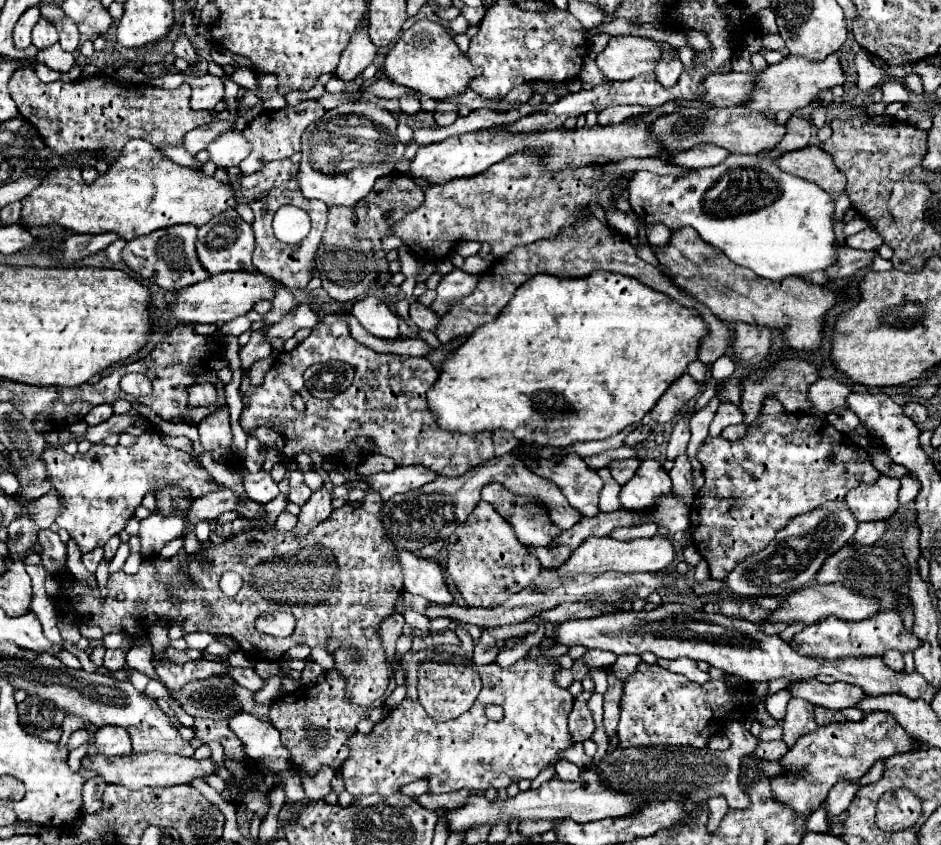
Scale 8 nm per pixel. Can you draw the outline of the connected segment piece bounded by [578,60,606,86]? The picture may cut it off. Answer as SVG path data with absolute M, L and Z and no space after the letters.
M586 60L586 62L584 62L584 68L582 68L582 72L580 72L578 78L584 80L584 82L588 82L588 84L592 84L592 86L596 86L596 84L606 84L606 80L604 80L604 76L600 74L600 70L596 68L594 60Z

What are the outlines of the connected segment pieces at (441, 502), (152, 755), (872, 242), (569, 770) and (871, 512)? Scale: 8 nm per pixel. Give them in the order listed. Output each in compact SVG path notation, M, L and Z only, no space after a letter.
M504 454L468 470L464 476L458 478L438 476L432 484L390 498L382 508L382 524L386 528L388 538L394 542L398 550L408 550L408 552L416 552L436 540L446 540L452 532L442 532L442 526L462 524L476 508L476 502L480 502L480 490L490 482L500 482L510 492L544 502L552 522L558 524L562 530L568 530L582 520L582 514L568 504L566 496L560 492L560 488L554 482L536 476L534 472L530 472L528 466L524 466L512 454Z
M146 752L146 754L134 754L134 756L100 756L96 754L94 758L84 758L82 762L84 768L90 768L98 772L108 784L122 784L130 790L140 790L144 786L150 788L170 788L176 784L190 784L196 778L206 778L210 774L216 774L216 764L208 760L194 760L194 758L182 758L182 756L172 756L164 752Z
M868 226L866 230L862 230L862 232L854 234L854 236L848 236L846 242L848 242L850 248L858 248L858 250L876 250L876 248L880 248L880 246L884 244L884 238L882 238L872 226Z
M560 760L556 762L556 774L560 780L566 780L566 782L576 782L578 776L580 776L580 768L568 760Z
M880 476L876 484L860 484L846 494L846 502L858 522L886 522L898 512L900 480Z

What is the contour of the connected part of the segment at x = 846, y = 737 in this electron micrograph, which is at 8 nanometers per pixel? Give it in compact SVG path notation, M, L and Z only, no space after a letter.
M872 712L862 722L828 724L816 732L804 734L794 748L788 750L788 754L782 758L786 774L770 780L772 792L780 802L792 806L798 814L808 814L826 800L826 794L836 782L858 780L876 764L876 760L918 750L920 746L922 744L918 740L904 734L904 728L900 728L890 712Z

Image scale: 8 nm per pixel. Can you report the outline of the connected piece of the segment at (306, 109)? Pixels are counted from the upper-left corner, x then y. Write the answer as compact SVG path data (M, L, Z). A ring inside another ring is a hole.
M304 100L296 106L288 106L284 110L278 110L278 112L262 112L256 120L252 120L246 128L244 128L244 138L250 140L254 144L254 150L250 152L250 156L240 164L240 170L242 174L254 174L260 170L260 166L264 162L270 162L270 160L284 160L284 158L290 158L292 154L300 152L300 138L302 138L302 132L316 120L320 120L324 114L324 108L314 102L314 100Z

